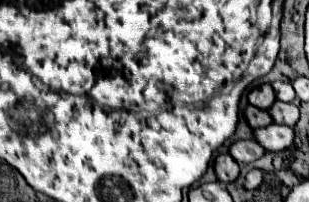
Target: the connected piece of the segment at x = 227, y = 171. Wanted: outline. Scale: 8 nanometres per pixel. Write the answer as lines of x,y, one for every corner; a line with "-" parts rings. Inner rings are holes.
229,153
227,155
219,155
215,159
215,173
217,173
221,183
225,183
225,185
233,183
239,177
239,171
241,171
239,163

